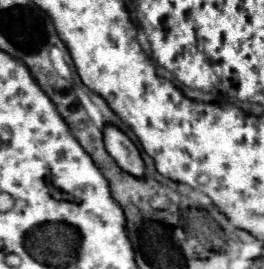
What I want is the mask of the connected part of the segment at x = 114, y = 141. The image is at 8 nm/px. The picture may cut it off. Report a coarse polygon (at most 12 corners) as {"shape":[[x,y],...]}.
{"shape":[[108,124],[104,144],[124,172],[144,176],[144,160],[126,134]]}

